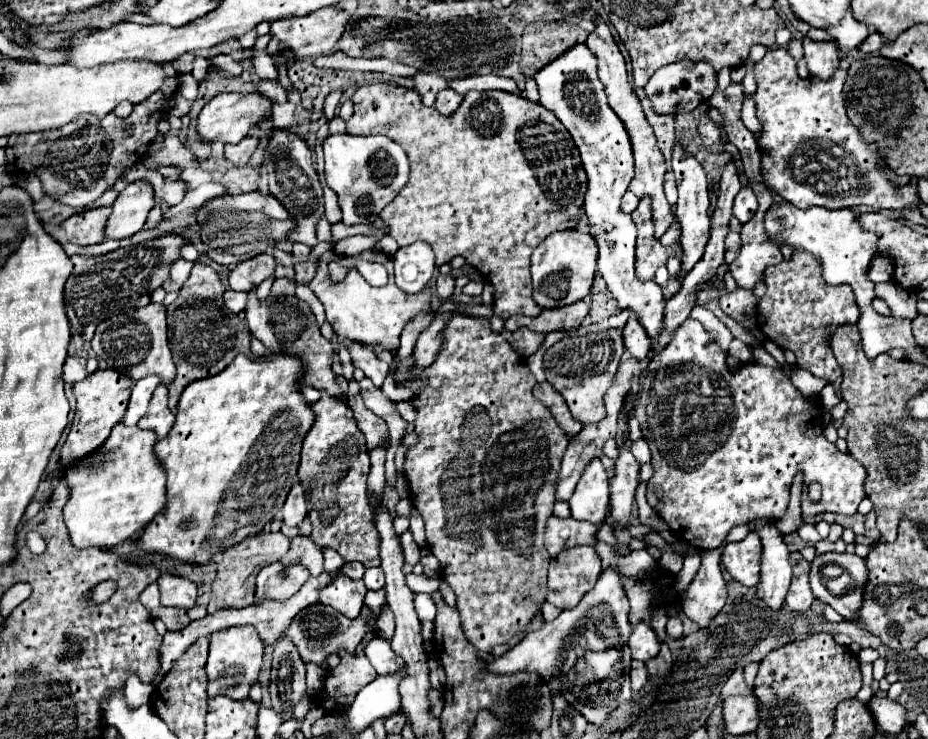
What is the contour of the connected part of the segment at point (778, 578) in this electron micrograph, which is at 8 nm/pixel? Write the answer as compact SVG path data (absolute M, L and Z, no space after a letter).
M766 525L764 531L756 531L762 539L762 579L756 595L772 609L780 611L790 587L792 567L788 563L790 551L782 533L774 525Z

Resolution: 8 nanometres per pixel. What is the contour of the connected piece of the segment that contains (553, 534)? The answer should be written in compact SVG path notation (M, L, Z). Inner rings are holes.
M550 517L546 523L546 535L544 535L544 545L548 553L554 557L564 549L578 547L578 545L594 545L596 543L596 533L600 525L592 525L586 521L576 521L572 517L560 519L560 517Z

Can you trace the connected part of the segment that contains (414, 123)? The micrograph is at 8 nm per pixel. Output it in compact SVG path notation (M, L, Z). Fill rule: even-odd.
M388 83L364 85L354 93L352 101L354 101L354 115L348 121L348 133L350 135L386 135L386 137L394 139L406 151L406 155L410 159L410 183L398 193L398 197L380 215L380 219L390 223L390 227L392 227L390 235L398 241L398 245L406 247L406 245L412 245L416 241L430 243L434 253L436 253L438 267L444 265L444 263L450 263L458 255L464 257L466 263L470 267L474 267L478 273L482 273L484 281L488 281L496 289L494 291L494 315L502 317L504 321L512 315L528 315L528 317L540 315L538 305L532 299L530 255L532 255L534 247L538 247L538 243L542 243L550 233L554 233L558 229L576 229L578 227L580 209L584 205L584 195L586 195L586 189L588 189L588 177L586 177L586 171L582 167L580 153L578 153L574 141L570 139L570 133L566 131L566 127L558 121L558 117L552 111L544 109L542 105L532 103L532 101L520 97L520 95L506 93L506 91L468 91L462 105L458 107L458 111L454 115L448 115L448 117L440 115L436 111L436 107L426 107L422 103L422 97L418 95L418 91L398 87L398 85L388 85Z

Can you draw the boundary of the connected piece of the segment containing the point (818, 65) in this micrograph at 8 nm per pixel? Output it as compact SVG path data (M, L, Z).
M804 37L804 57L808 61L810 73L820 79L830 79L838 69L838 61L840 61L836 43L814 41L810 37Z

